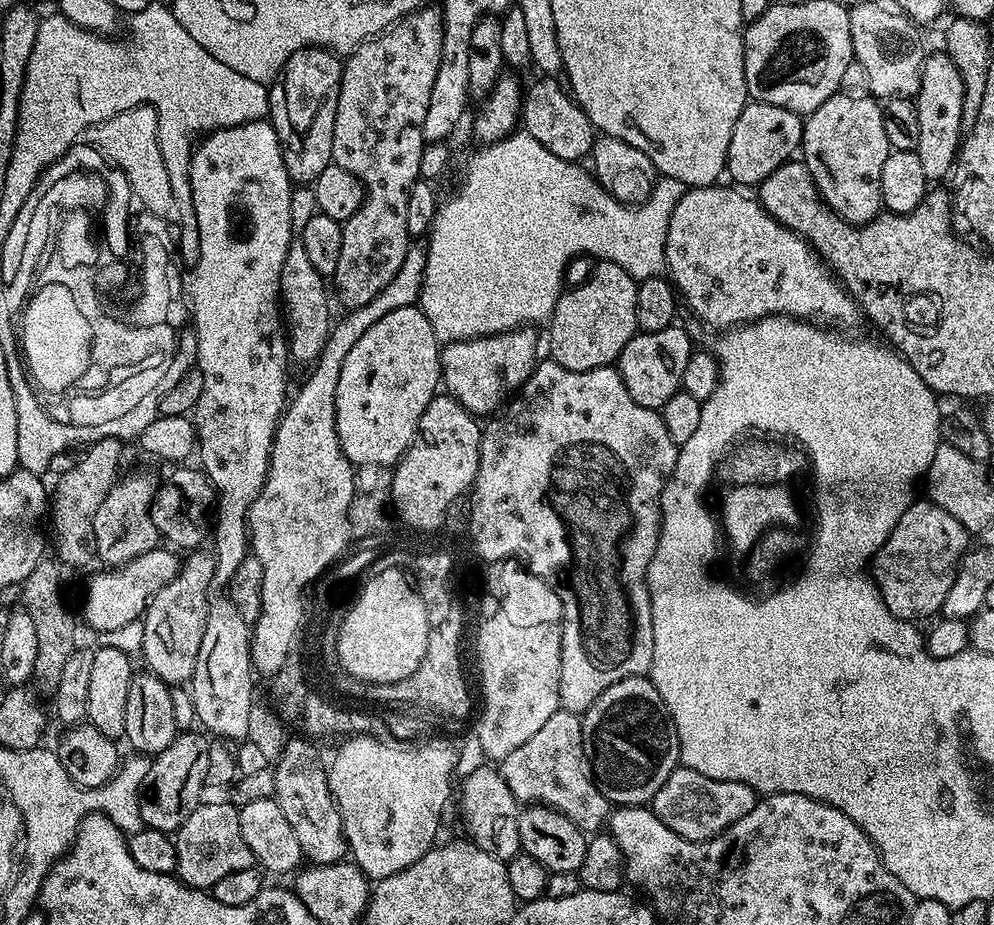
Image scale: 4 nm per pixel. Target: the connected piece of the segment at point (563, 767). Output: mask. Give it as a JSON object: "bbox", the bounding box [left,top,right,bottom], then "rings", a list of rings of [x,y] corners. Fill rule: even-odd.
{"bbox":[498,710,610,834],"rings":[[[561,710],[550,714],[550,719],[518,750],[510,750],[498,767],[506,786],[510,786],[510,794],[521,805],[544,804],[553,808],[566,814],[585,834],[599,833],[607,825],[610,805],[588,764],[584,726],[577,713]]]}

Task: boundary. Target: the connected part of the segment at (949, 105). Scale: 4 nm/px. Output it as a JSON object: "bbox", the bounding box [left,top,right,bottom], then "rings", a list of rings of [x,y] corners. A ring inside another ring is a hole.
{"bbox":[914,50,964,182],"rings":[[[939,50],[925,55],[920,89],[916,91],[914,103],[918,110],[918,146],[916,153],[922,158],[922,170],[926,170],[929,182],[940,182],[940,179],[951,173],[956,162],[956,154],[960,151],[962,137],[959,132],[962,115],[964,88],[963,78],[958,72],[948,53]]]}

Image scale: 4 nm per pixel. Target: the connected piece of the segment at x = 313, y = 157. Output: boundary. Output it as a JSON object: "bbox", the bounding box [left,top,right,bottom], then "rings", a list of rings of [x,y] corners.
{"bbox":[268,48,344,185],"rings":[[[303,48],[293,54],[286,62],[286,66],[281,70],[278,77],[278,83],[268,93],[268,116],[270,123],[274,126],[274,130],[278,134],[281,144],[284,145],[284,161],[286,162],[286,170],[288,177],[297,185],[311,185],[317,178],[318,174],[322,174],[322,170],[326,170],[326,166],[332,163],[332,139],[334,138],[334,118],[335,111],[338,108],[338,94],[340,93],[340,79],[344,73],[344,65],[339,55],[333,54],[326,48]]]}

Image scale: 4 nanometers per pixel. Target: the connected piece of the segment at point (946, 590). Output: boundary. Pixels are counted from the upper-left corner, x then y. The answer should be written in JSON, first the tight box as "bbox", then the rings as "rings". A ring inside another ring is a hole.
{"bbox":[870,498,970,622],"rings":[[[927,498],[913,499],[912,505],[900,515],[898,522],[890,530],[890,538],[886,538],[886,542],[870,561],[870,575],[876,581],[876,589],[880,591],[882,602],[886,602],[890,614],[901,622],[921,622],[927,616],[935,617],[944,607],[946,594],[950,594],[954,586],[960,560],[969,547],[970,533],[964,529],[962,522],[958,522],[958,518],[946,514],[942,506]]]}

